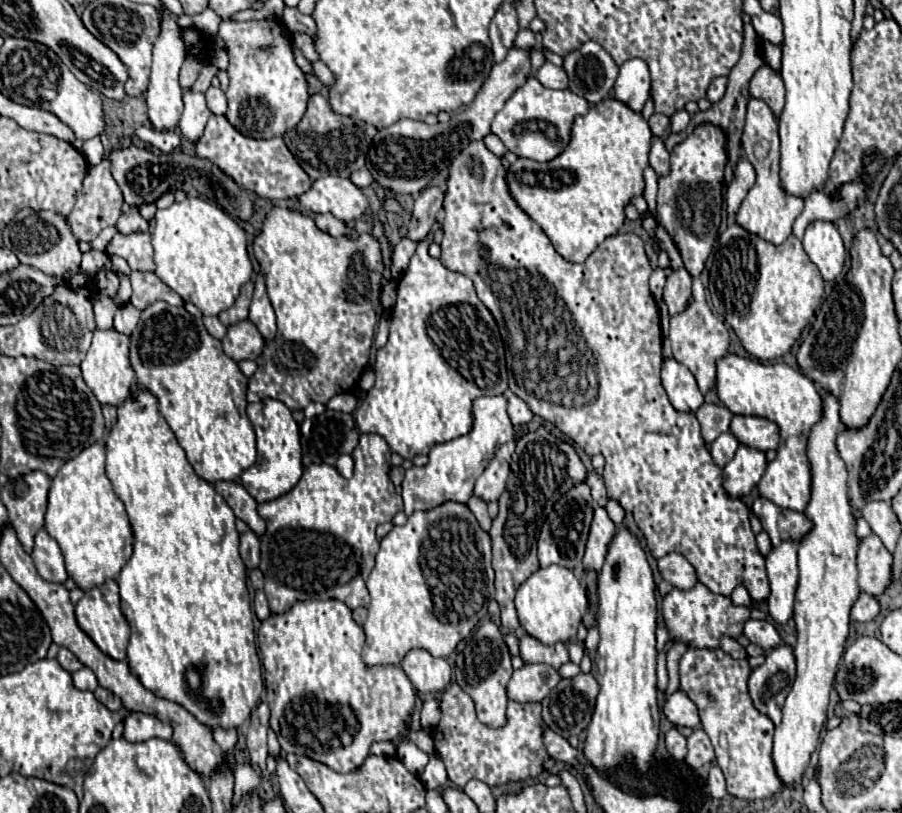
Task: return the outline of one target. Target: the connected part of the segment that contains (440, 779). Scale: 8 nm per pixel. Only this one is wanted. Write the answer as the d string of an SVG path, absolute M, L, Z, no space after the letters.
M435 753L429 755L429 763L427 763L427 767L425 767L423 775L421 775L421 781L423 781L423 785L427 789L441 789L441 787L445 787L449 783L447 773L445 773L445 765Z

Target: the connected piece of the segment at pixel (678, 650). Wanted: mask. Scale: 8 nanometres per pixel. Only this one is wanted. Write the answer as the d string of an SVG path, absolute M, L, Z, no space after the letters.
M679 642L674 644L673 647L668 651L666 660L667 660L667 671L668 671L668 686L665 691L665 697L668 698L679 688L679 660L681 656L685 653L688 646L686 644Z

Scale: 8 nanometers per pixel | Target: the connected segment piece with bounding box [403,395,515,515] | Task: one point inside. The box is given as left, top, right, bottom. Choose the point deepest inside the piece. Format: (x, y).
(453, 467)

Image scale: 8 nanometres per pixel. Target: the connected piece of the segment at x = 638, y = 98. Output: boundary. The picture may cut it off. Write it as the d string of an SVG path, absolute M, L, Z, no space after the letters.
M629 59L621 65L619 77L615 81L615 97L627 103L631 109L641 111L651 89L649 69L641 59Z

